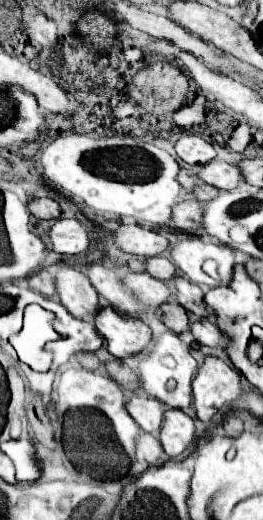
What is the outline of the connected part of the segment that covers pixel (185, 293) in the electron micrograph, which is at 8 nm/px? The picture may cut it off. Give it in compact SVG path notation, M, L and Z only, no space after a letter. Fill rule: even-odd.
M175 277L173 283L175 283L175 287L177 287L179 303L181 303L185 309L191 309L197 317L207 317L207 315L209 315L207 305L205 305L205 301L203 301L203 291L201 291L197 285L193 285L193 283L189 283L189 281L181 279L181 277Z

